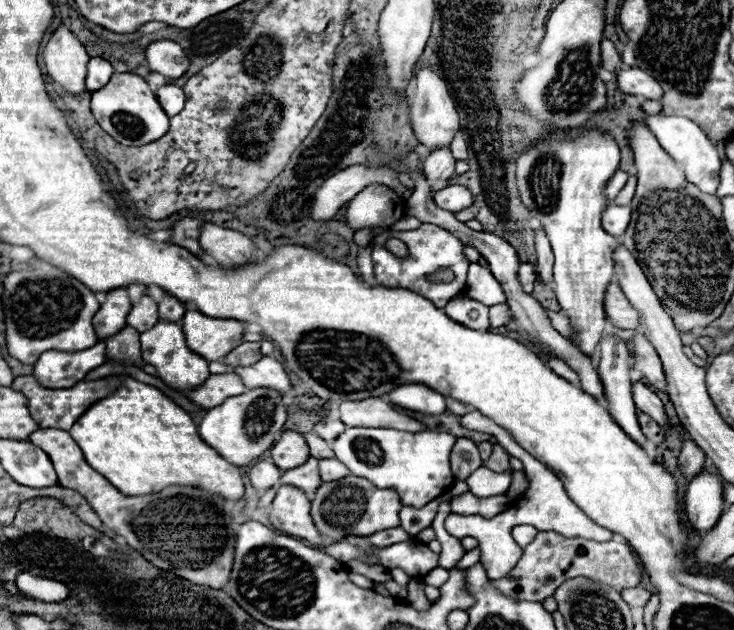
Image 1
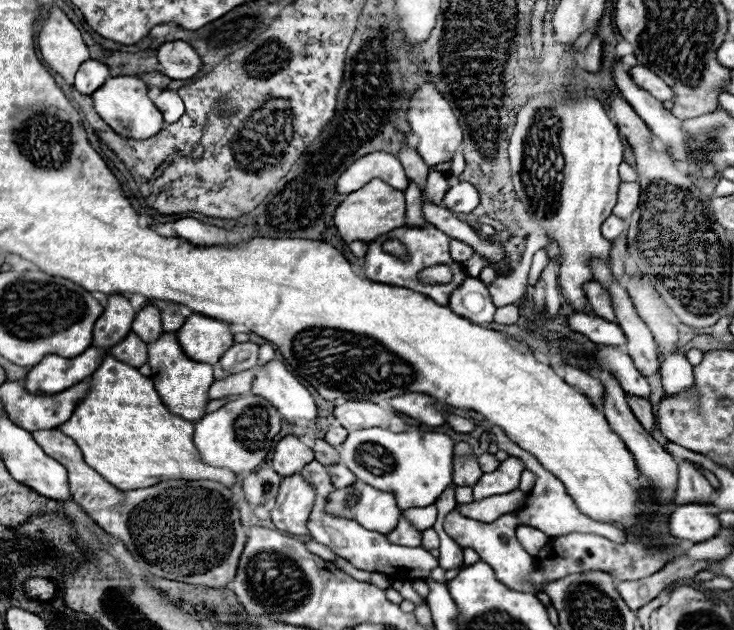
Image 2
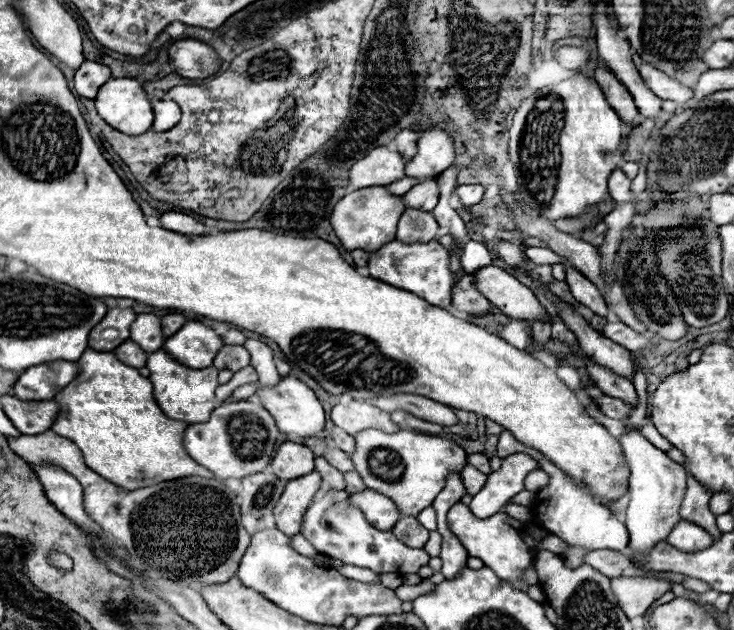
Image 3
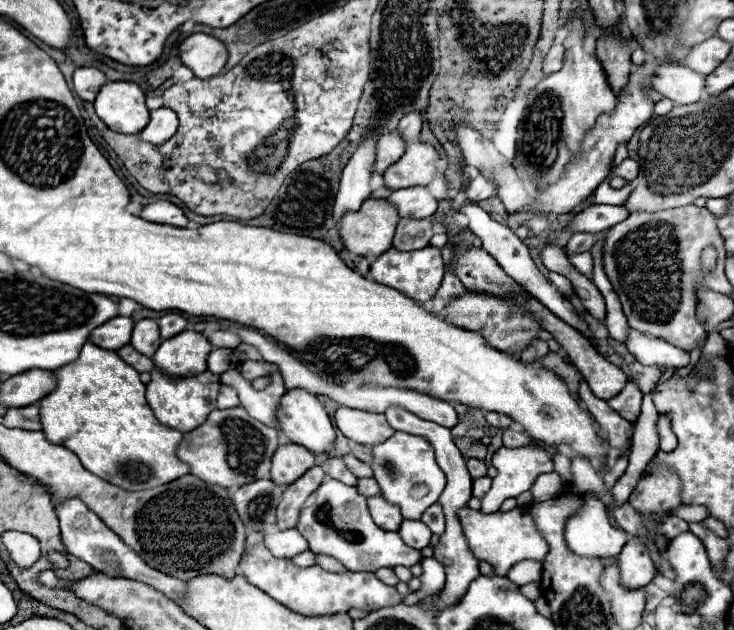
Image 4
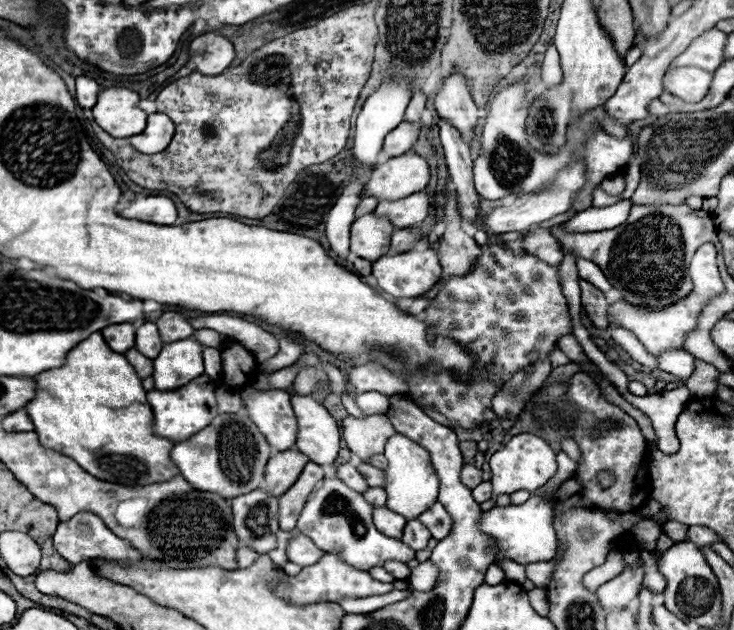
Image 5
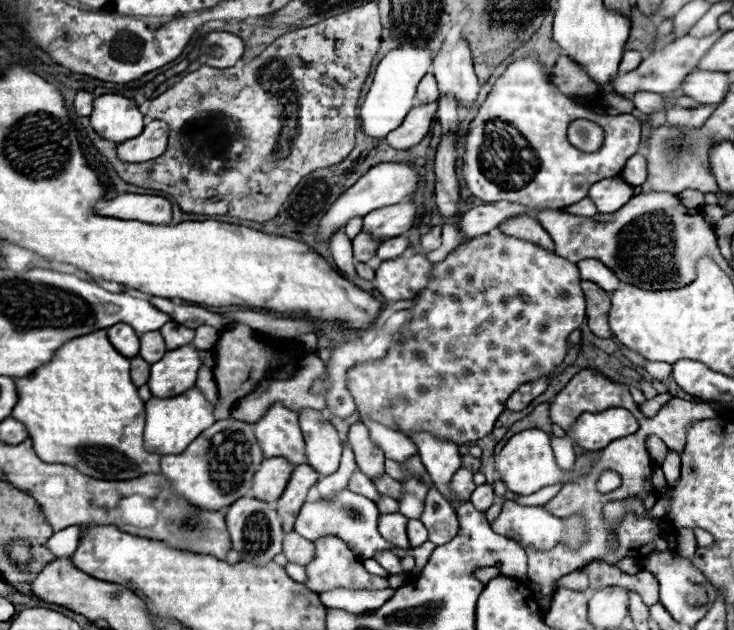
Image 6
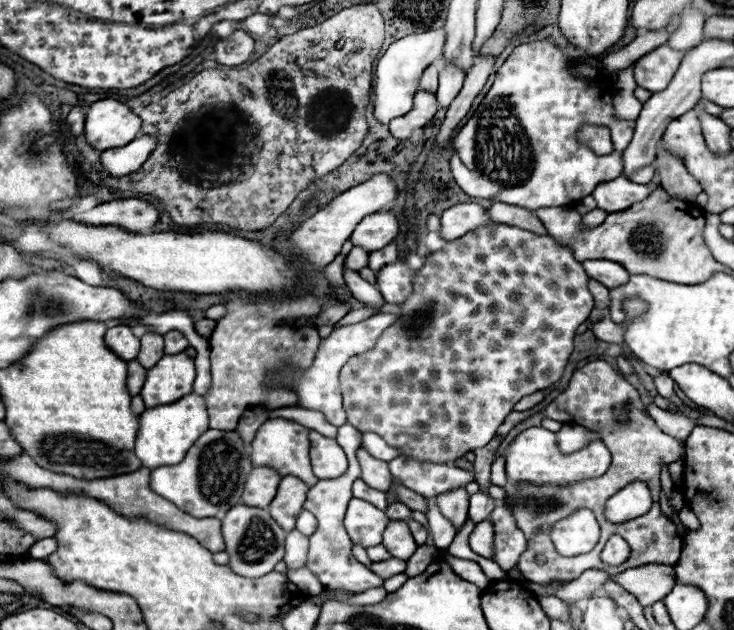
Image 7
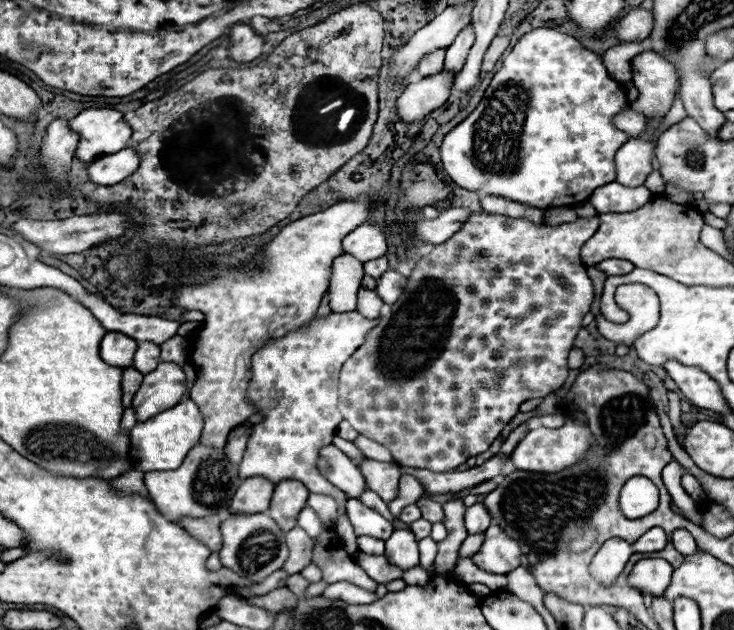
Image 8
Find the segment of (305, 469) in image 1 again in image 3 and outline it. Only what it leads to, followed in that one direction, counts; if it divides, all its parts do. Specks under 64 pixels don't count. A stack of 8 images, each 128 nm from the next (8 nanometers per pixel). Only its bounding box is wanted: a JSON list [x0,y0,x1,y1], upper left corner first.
[314,458,344,490]

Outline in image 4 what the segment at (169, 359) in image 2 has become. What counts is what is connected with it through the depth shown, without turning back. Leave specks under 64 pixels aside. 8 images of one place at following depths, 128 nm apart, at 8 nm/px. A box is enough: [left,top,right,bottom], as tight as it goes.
[146,366,220,432]

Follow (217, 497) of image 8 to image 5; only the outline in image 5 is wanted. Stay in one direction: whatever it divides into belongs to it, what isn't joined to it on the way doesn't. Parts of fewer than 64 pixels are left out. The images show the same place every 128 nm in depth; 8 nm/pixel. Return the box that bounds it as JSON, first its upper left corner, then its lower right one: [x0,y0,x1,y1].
[172,414,272,498]

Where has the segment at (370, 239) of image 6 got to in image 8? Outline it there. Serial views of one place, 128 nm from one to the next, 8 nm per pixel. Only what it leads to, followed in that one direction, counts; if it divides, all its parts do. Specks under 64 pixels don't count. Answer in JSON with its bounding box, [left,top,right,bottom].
[330,254,364,312]

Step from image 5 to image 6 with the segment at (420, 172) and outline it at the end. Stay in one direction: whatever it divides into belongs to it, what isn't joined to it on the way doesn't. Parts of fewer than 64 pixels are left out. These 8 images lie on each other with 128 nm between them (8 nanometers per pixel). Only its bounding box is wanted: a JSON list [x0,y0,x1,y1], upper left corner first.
[320,162,418,242]

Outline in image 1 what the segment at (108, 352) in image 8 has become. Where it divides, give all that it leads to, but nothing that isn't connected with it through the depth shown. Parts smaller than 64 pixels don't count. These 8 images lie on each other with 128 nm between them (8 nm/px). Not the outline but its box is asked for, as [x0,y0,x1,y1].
[34,288,132,386]

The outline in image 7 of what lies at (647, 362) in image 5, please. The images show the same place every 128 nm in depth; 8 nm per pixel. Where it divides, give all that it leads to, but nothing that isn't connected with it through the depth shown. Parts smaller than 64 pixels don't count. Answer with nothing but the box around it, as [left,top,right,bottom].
[654,372,674,398]

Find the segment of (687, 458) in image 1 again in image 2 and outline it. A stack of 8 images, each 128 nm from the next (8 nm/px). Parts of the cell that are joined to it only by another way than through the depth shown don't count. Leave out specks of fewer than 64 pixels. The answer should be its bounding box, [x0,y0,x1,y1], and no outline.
[676,460,714,504]

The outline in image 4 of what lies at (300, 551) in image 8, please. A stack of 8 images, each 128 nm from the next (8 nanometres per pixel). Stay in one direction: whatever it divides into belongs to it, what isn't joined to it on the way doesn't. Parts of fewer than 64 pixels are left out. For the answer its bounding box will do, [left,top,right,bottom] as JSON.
[318,554,346,572]

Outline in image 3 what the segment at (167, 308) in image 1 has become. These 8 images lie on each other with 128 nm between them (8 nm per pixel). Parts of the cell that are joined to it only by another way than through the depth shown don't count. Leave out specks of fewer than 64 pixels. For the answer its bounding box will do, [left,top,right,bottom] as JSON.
[162,312,186,336]

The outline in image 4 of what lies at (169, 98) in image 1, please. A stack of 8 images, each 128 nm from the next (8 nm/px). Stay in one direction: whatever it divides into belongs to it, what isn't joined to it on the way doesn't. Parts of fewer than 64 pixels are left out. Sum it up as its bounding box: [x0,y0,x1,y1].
[138,108,178,144]

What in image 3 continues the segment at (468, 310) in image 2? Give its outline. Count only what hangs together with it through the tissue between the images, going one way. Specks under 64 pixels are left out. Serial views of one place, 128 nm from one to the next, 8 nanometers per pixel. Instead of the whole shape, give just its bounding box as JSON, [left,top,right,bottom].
[452,274,494,316]

